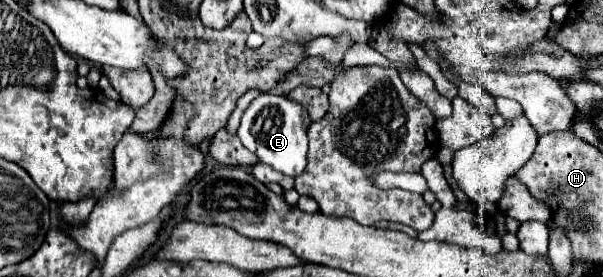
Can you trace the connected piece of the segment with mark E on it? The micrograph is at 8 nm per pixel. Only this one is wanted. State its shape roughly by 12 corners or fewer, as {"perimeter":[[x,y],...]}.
{"perimeter":[[259,95],[237,135],[263,163],[297,177],[307,167],[307,111]]}

